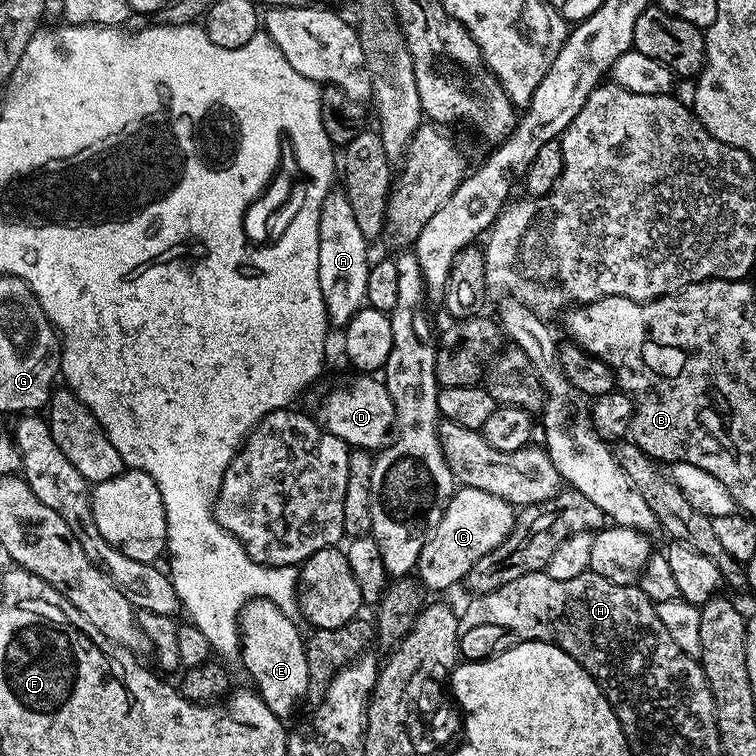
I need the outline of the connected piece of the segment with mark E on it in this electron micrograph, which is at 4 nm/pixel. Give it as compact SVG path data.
M268 599L251 600L240 613L240 662L254 680L253 685L266 706L270 707L276 717L283 720L289 719L288 716L292 715L300 704L305 703L309 690L309 666L306 664L305 654L307 645L303 634L301 636L291 620L287 613Z

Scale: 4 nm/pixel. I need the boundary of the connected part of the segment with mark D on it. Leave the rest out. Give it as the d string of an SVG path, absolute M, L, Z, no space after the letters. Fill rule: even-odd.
M360 374L352 388L336 388L324 400L319 419L327 432L342 438L352 448L379 450L388 443L394 432L396 407L390 402L386 386L375 375Z

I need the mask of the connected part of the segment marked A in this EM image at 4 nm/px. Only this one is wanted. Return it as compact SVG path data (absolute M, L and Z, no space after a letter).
M342 190L329 192L320 207L318 238L320 239L318 242L318 284L322 286L322 298L326 302L328 323L332 326L336 324L343 326L348 324L350 318L354 318L354 314L358 314L358 310L366 304L370 241L358 227L348 196Z

